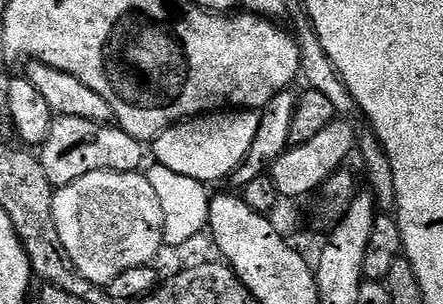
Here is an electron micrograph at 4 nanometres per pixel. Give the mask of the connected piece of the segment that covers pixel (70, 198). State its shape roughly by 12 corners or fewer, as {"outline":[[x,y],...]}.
{"outline":[[142,173],[54,192],[74,268],[95,287],[155,262],[164,209]]}

